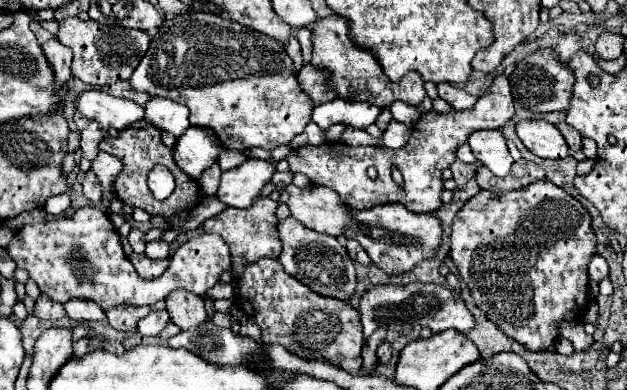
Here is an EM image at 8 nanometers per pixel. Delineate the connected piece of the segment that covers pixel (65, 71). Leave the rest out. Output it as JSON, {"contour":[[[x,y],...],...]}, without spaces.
{"contour":[[[56,38],[44,42],[42,50],[44,50],[44,56],[46,56],[52,72],[54,72],[54,84],[56,84],[56,88],[60,88],[72,76],[72,72],[70,72],[72,52],[70,52],[70,48],[60,46],[60,42]]]}

